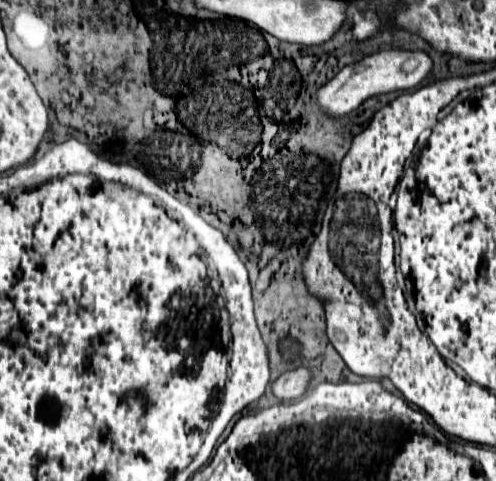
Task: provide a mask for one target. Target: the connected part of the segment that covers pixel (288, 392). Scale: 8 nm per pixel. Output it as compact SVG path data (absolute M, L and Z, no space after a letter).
M297 367L289 373L283 373L275 383L273 383L273 393L277 399L281 401L289 401L289 399L297 399L301 397L311 383L313 375L309 369L305 367Z

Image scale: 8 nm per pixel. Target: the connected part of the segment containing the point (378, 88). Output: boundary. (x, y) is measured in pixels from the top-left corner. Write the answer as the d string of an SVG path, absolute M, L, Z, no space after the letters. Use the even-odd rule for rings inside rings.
M385 49L377 51L359 63L343 67L325 87L319 89L317 101L331 117L347 115L357 109L365 99L391 91L415 89L429 73L433 71L433 61L425 51L407 51L407 49ZM409 63L409 65L407 65Z

